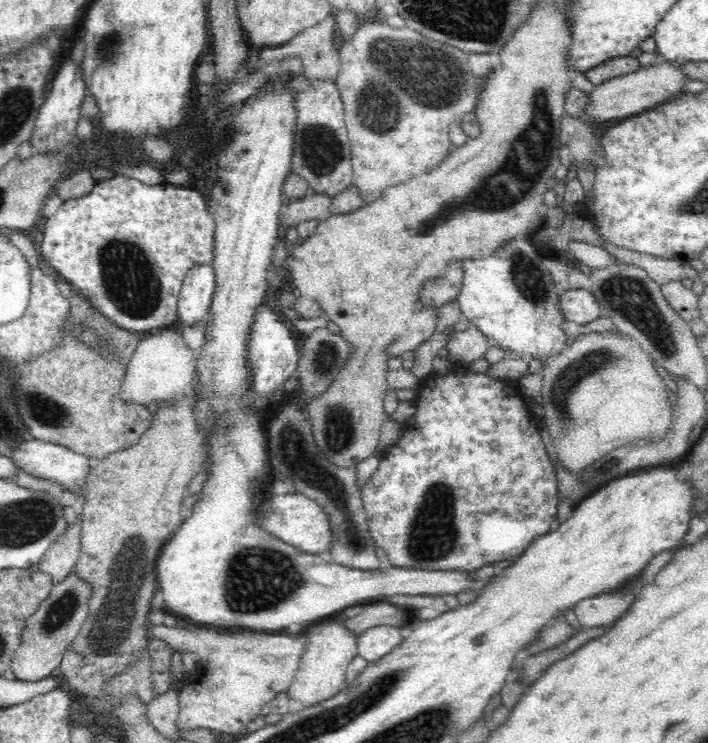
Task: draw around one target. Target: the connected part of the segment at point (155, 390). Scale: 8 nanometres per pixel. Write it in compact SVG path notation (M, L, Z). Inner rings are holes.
M164 326L154 335L146 334L134 349L121 384L122 399L135 404L158 404L160 400L172 400L184 392L196 375L195 357L191 347L184 343L184 334L179 329Z

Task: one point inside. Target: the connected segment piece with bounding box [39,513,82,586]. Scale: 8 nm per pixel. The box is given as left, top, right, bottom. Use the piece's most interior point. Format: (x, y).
(59, 561)

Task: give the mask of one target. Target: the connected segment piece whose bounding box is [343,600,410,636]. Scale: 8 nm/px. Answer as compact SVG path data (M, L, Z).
M382 600L380 603L366 603L361 614L345 616L343 624L346 624L348 630L357 633L359 636L368 628L378 625L401 628L409 624L409 618L410 616L406 611Z

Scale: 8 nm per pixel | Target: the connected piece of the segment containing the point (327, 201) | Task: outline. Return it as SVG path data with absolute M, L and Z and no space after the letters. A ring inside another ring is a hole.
M316 194L296 201L286 200L284 209L278 216L278 223L288 230L290 227L298 226L303 220L328 220L333 215L330 212L331 205L332 199L328 196Z

